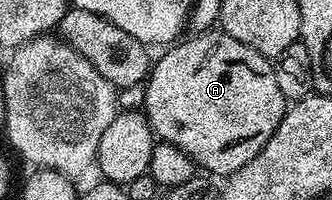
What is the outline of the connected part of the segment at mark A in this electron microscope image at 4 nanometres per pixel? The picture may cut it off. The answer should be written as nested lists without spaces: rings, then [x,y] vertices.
[[[212,29],[192,34],[192,39],[184,38],[168,46],[163,56],[154,60],[145,80],[145,101],[142,110],[147,116],[151,130],[164,143],[177,145],[200,168],[203,167],[212,176],[226,177],[241,169],[273,137],[277,125],[281,125],[283,112],[289,106],[289,100],[277,86],[277,73],[272,60],[267,59],[257,49],[241,45],[229,37],[222,29]]]

